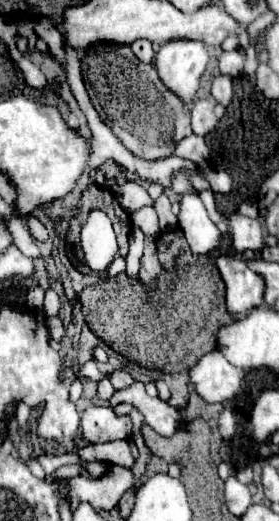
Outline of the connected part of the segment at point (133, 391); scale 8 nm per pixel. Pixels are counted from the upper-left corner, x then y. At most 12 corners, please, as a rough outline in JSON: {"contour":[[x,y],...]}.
{"contour":[[141,381],[115,391],[112,407],[133,404],[157,434],[177,432],[181,414],[161,398],[151,398]]}

